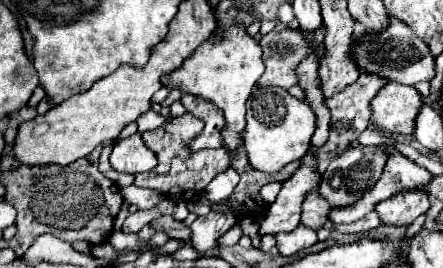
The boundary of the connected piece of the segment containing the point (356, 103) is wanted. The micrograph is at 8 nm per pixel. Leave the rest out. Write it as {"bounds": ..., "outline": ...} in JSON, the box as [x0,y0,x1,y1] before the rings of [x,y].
{"bounds":[313,74,387,158],"outline":[[[361,74],[357,82],[353,82],[351,86],[347,86],[343,92],[327,98],[327,108],[331,110],[331,122],[329,122],[329,140],[321,146],[321,148],[313,148],[313,154],[317,158],[335,158],[339,156],[345,148],[349,148],[349,144],[353,140],[357,140],[357,136],[369,126],[369,118],[371,118],[371,108],[369,102],[373,100],[373,96],[379,92],[379,88],[383,88],[387,82],[377,78],[375,74]]]}

